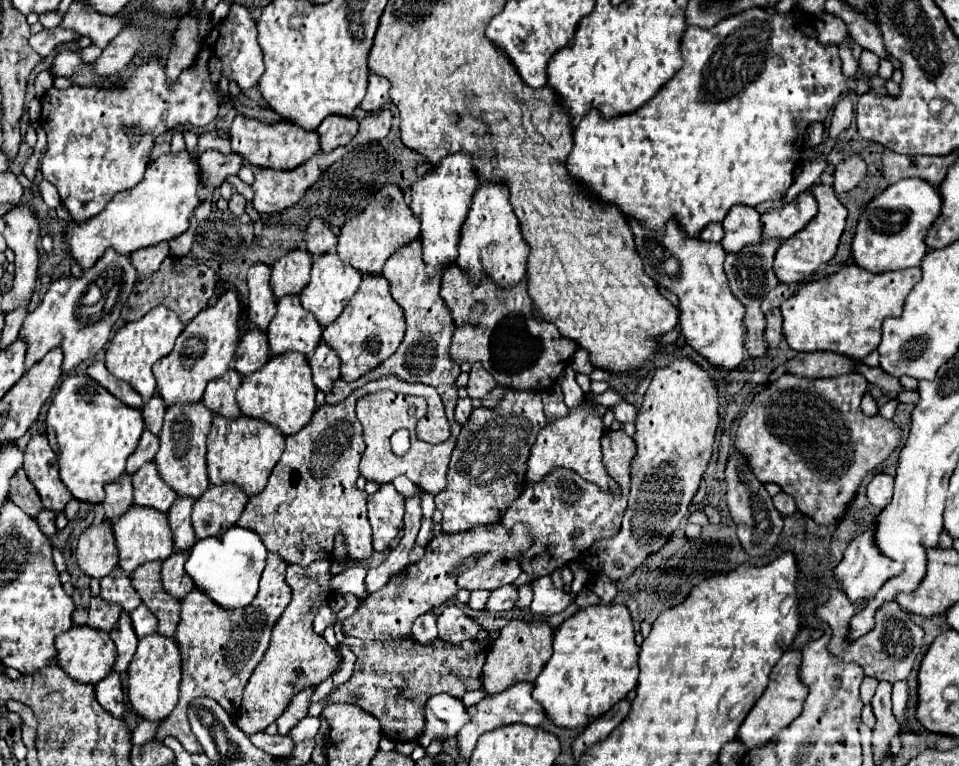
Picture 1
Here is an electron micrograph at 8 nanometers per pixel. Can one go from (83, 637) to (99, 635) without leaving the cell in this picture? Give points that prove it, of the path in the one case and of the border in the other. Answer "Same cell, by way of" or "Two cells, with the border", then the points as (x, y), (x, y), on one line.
Same cell, by way of (91, 636)

